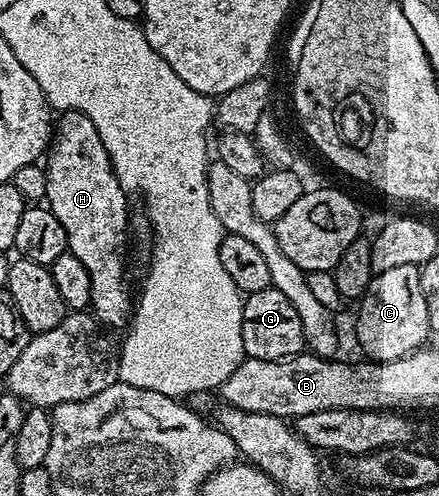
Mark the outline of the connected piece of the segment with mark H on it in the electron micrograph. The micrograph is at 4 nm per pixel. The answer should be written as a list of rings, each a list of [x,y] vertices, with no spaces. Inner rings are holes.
[[[64,112],[54,121],[53,139],[45,153],[47,170],[46,207],[57,214],[57,222],[65,226],[67,231],[67,251],[74,254],[89,270],[91,283],[90,311],[99,324],[108,329],[122,329],[133,315],[133,296],[127,293],[127,268],[123,265],[122,248],[127,244],[127,200],[124,192],[111,169],[111,159],[105,150],[105,142],[101,142],[101,134],[97,134],[97,126],[85,114],[80,112]]]

